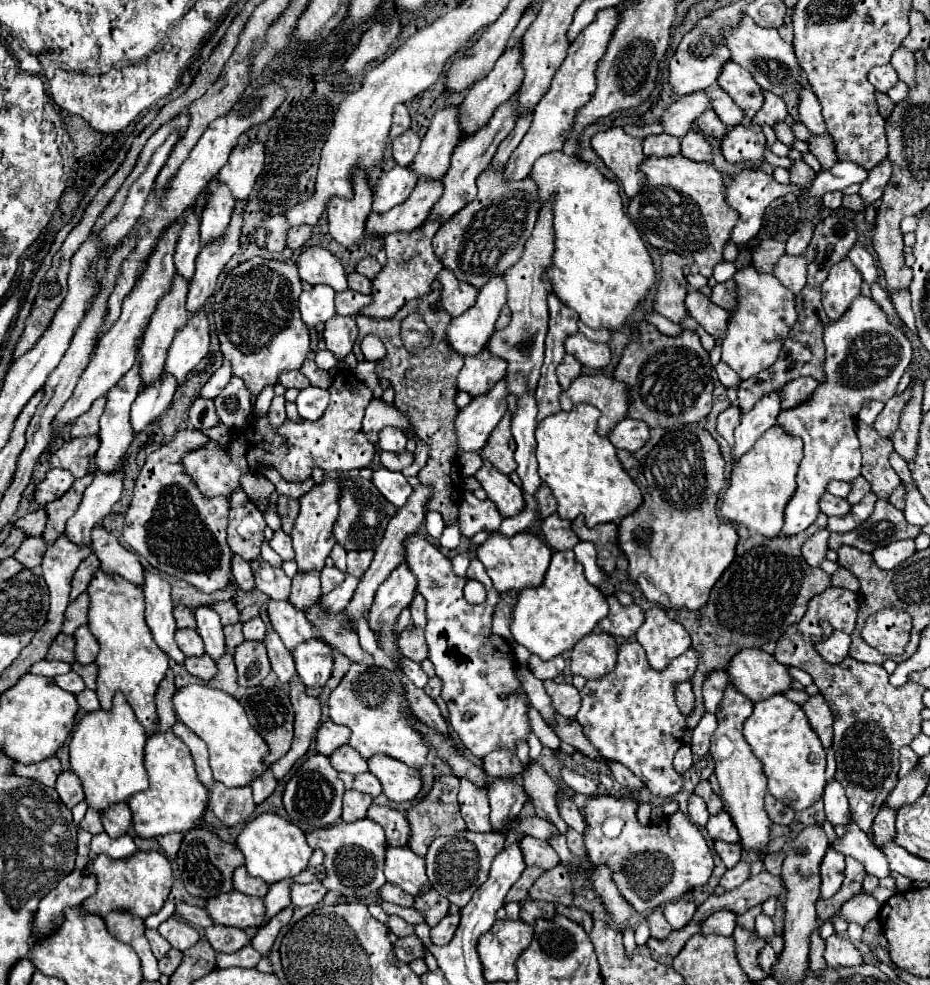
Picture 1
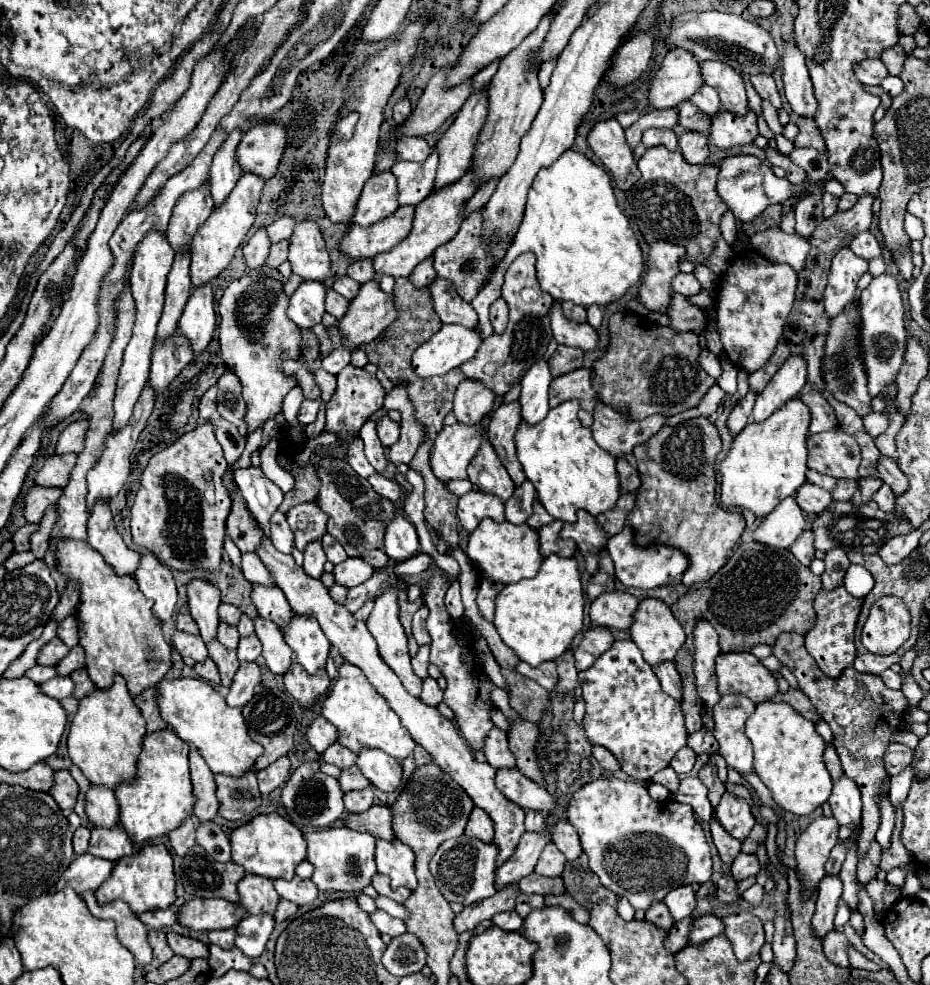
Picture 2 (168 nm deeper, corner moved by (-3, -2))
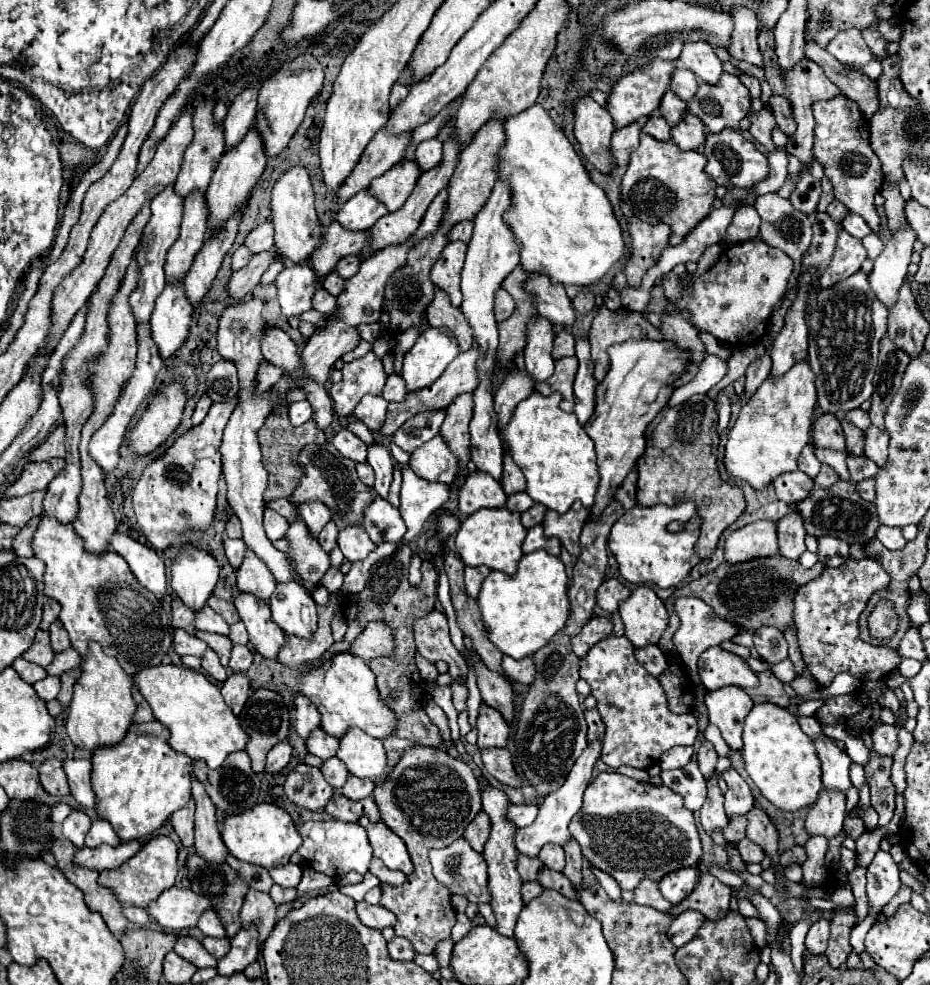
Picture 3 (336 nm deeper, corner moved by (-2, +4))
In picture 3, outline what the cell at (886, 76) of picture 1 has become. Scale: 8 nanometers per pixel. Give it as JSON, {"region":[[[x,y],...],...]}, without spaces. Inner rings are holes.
{"region":[[[845,29],[843,33],[837,33],[835,39],[825,45],[825,51],[829,51],[837,61],[851,65],[865,65],[873,59],[873,53],[863,45],[859,29]]]}

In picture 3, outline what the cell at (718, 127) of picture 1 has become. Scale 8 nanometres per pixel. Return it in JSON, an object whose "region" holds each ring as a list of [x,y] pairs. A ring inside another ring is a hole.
{"region":[[[665,93],[663,99],[661,99],[661,105],[659,105],[659,113],[661,117],[673,127],[677,125],[681,119],[683,119],[683,113],[687,113],[687,103],[681,101],[679,97],[675,97],[675,93]]]}

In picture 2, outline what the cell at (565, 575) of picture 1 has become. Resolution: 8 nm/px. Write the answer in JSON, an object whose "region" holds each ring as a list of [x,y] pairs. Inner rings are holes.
{"region":[[[550,555],[534,579],[506,585],[496,599],[494,627],[502,641],[532,667],[562,657],[584,627],[584,589],[576,559]]]}

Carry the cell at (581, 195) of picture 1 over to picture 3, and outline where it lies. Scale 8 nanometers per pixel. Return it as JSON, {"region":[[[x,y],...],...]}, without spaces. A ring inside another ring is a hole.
{"region":[[[535,103],[519,115],[507,117],[503,121],[503,129],[507,139],[499,151],[497,173],[499,179],[505,179],[511,189],[511,207],[509,213],[503,215],[503,219],[513,229],[523,269],[547,273],[553,281],[559,281],[563,285],[593,285],[623,257],[625,247],[621,227],[613,215],[605,191],[589,179],[581,157],[577,155],[569,139],[553,127],[551,117],[541,105]]]}

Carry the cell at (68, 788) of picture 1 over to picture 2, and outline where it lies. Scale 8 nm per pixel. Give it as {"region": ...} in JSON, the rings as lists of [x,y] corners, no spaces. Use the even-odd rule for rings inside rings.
{"region":[[[58,771],[54,775],[54,787],[50,795],[56,799],[56,803],[62,809],[74,809],[74,803],[78,797],[78,783],[70,775],[70,771]]]}

